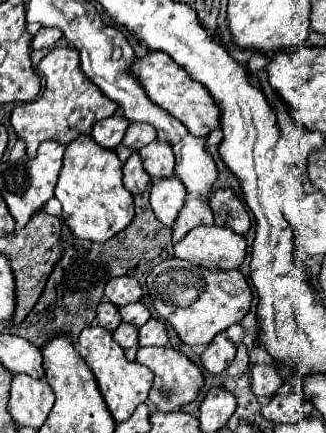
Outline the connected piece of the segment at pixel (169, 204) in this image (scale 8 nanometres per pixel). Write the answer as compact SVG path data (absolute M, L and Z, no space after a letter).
M169 176L169 178L161 178L153 182L149 200L151 200L155 216L165 226L173 226L179 210L185 204L185 196L187 196L187 190L183 188L183 182L177 176Z

